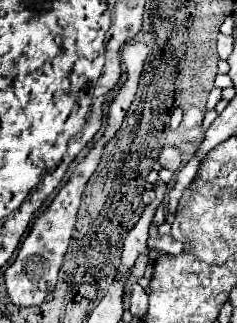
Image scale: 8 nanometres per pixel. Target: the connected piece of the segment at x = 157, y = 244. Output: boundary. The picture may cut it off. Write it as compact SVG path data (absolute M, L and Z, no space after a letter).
M161 235L158 238L149 238L147 245L152 250L159 250L170 255L178 255L183 251L183 243L175 241L171 235Z

